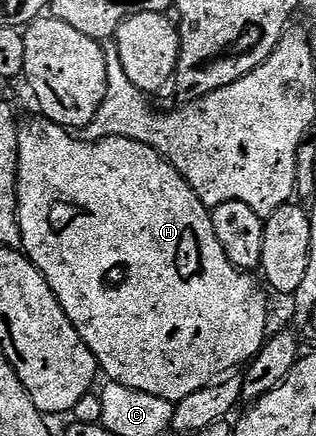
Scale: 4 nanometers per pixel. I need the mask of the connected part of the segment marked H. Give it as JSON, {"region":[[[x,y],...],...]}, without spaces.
{"region":[[[45,117],[37,118],[31,123],[23,122],[18,128],[16,190],[18,228],[22,238],[20,247],[26,258],[32,261],[32,265],[36,265],[36,269],[40,269],[48,281],[68,321],[72,321],[76,333],[80,333],[84,345],[92,349],[101,374],[107,375],[105,378],[111,383],[119,383],[140,393],[152,393],[152,397],[160,397],[177,405],[184,397],[196,393],[196,389],[204,389],[215,379],[237,372],[243,365],[249,364],[268,338],[266,322],[270,319],[270,311],[266,308],[267,292],[257,278],[253,279],[253,274],[239,271],[232,265],[232,261],[228,261],[228,253],[224,253],[224,245],[220,245],[220,237],[216,237],[216,229],[212,225],[211,208],[206,207],[200,197],[196,197],[192,185],[188,185],[188,181],[184,181],[178,170],[156,149],[140,141],[132,141],[128,137],[108,137],[93,141],[85,137],[73,139],[70,136],[73,134],[59,123],[53,123]]]}

